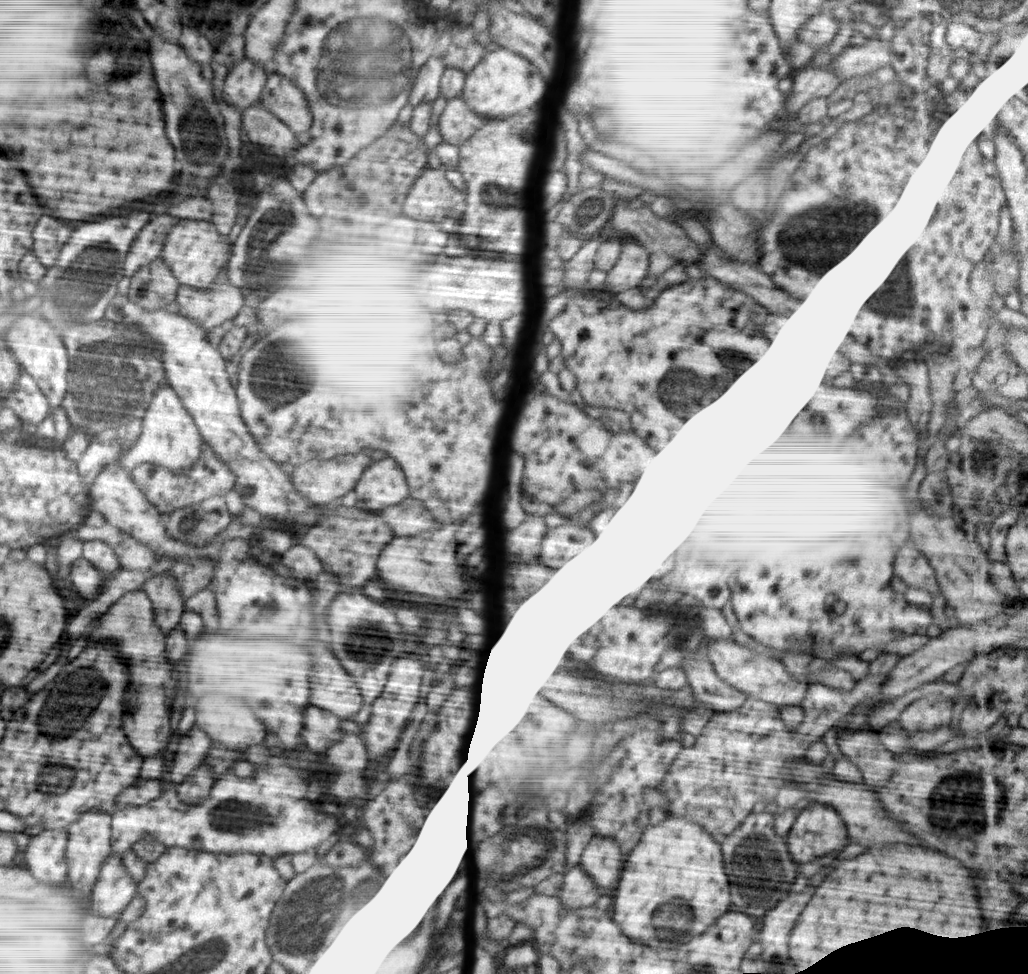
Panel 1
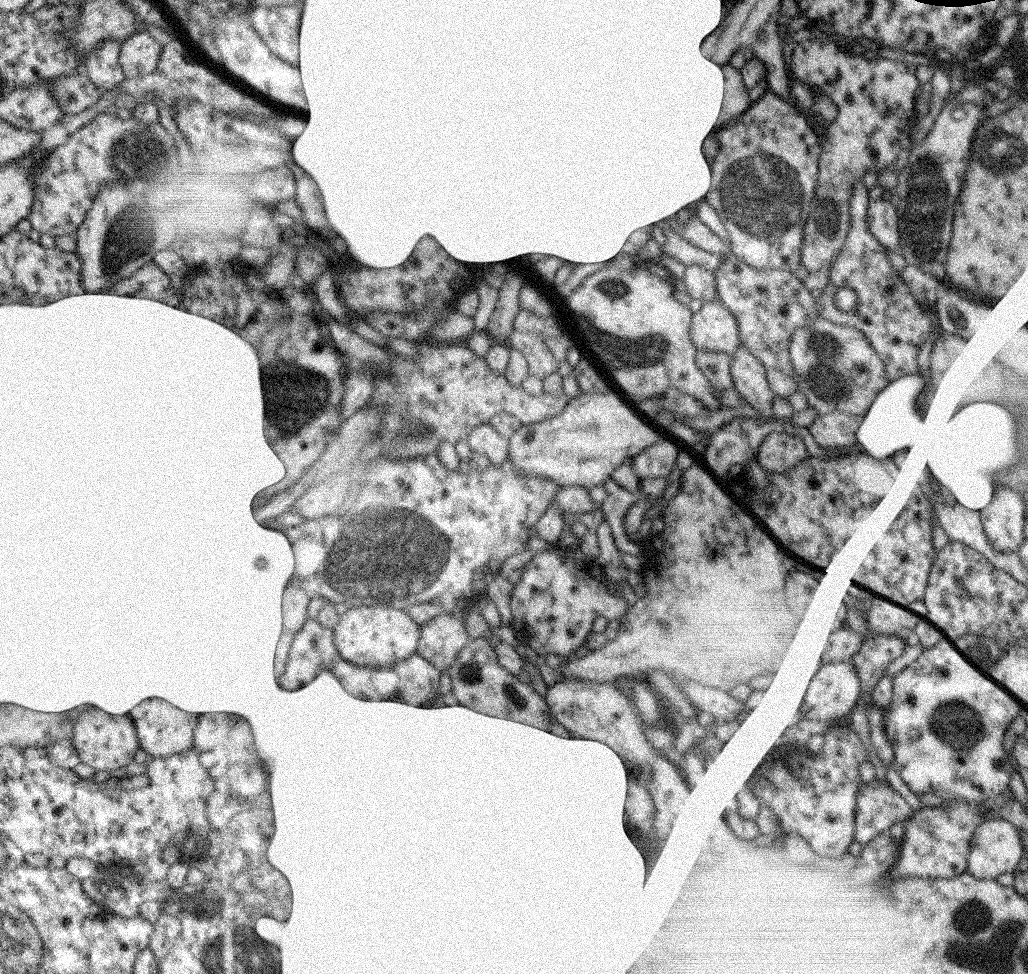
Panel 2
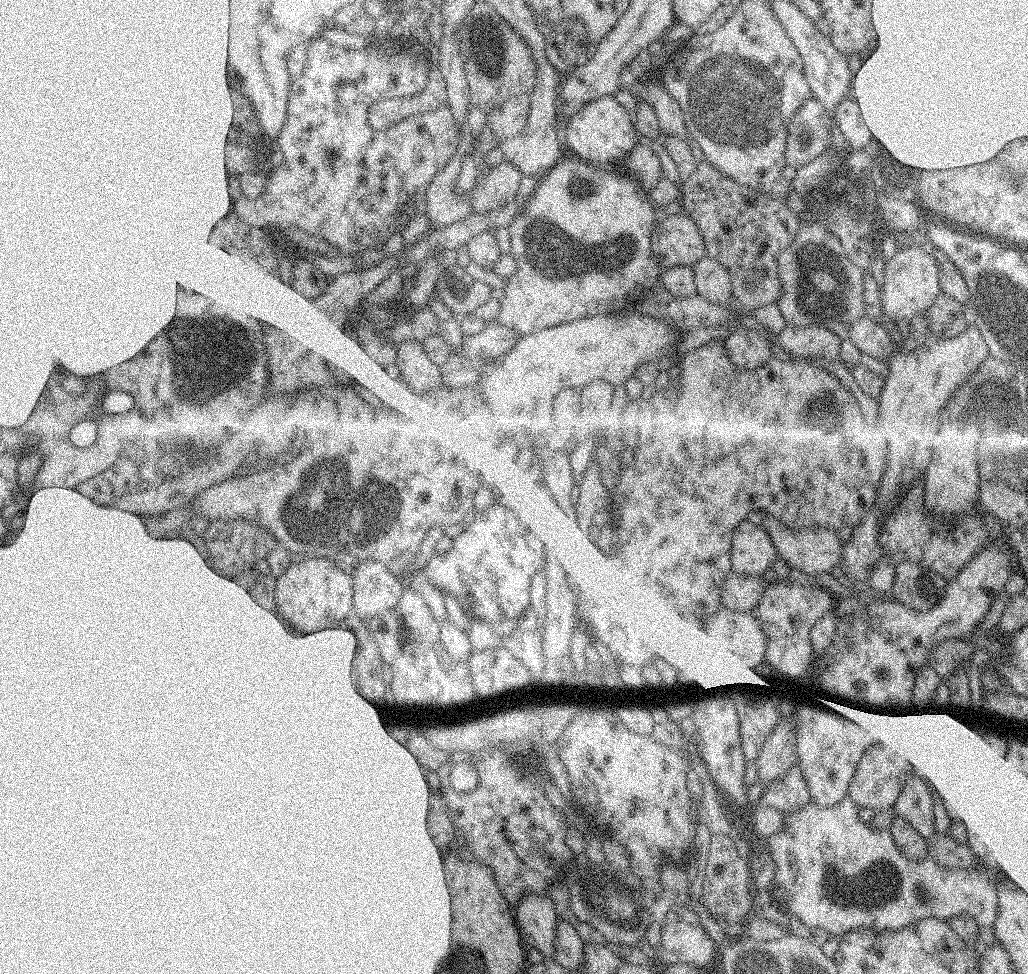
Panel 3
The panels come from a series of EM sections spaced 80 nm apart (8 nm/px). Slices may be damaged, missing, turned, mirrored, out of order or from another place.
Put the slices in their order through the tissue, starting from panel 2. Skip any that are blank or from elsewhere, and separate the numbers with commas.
2, 3, 1

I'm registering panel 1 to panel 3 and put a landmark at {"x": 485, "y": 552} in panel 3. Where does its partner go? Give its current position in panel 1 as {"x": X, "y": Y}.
{"x": 572, "y": 438}

